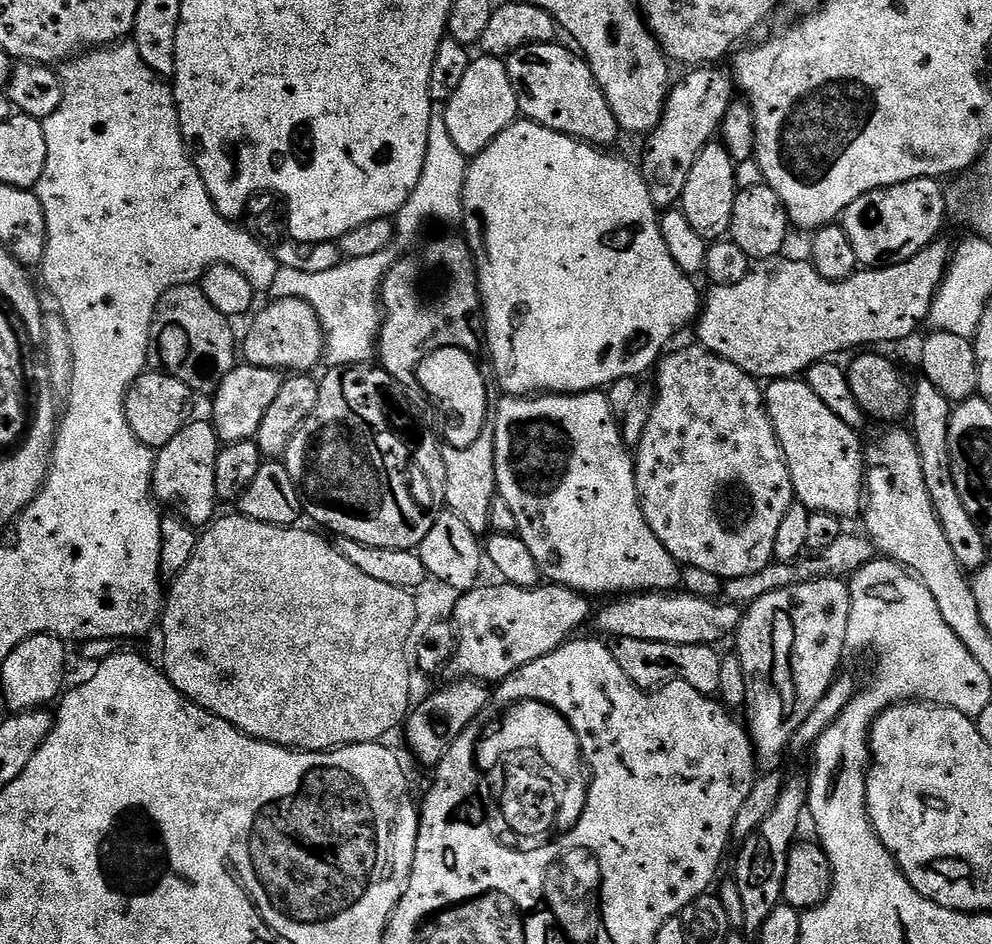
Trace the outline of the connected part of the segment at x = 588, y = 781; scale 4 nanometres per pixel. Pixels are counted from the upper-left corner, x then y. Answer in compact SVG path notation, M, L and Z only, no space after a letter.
M523 700L521 704L511 705L505 712L508 713L501 718L500 725L489 736L488 733L481 735L480 742L476 746L476 767L480 775L478 795L482 801L483 815L486 817L487 823L492 825L488 836L496 839L496 844L500 844L500 848L504 848L504 852L516 852L516 856L528 856L532 852L544 852L544 848L563 846L564 840L569 840L576 832L576 828L580 828L584 816L588 816L588 803L592 801L592 784L596 784L596 768L589 760L584 759L580 751L578 734L574 734L570 722L566 722L566 718L562 718L562 714L558 714L558 710L554 710L542 702Z

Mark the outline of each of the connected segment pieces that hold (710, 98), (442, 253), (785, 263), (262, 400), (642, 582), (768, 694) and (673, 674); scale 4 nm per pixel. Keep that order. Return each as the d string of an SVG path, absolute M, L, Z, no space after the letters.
M696 66L685 80L671 85L668 101L658 126L647 137L648 149L644 152L642 171L644 181L650 190L650 198L658 210L677 207L682 190L686 190L686 178L698 154L707 144L713 143L720 131L720 121L734 99L734 80L720 66Z
M463 235L444 236L441 240L432 240L425 246L421 252L416 252L413 256L401 255L397 263L393 264L389 272L384 276L384 282L380 285L380 299L382 301L382 323L380 326L380 339L378 341L378 360L384 371L398 381L404 387L408 388L417 383L416 369L421 364L422 360L430 353L442 349L444 347L458 347L464 349L471 354L477 353L478 342L480 343L479 333L474 330L472 324L472 315L481 311L482 305L480 302L480 287L478 286L478 278L476 277L476 259L472 256L472 251L468 248L468 242Z
M937 238L931 244L927 244L914 258L906 262L897 264L886 264L879 268L865 267L863 270L857 270L853 276L845 280L827 280L814 270L814 266L807 259L804 260L787 260L787 255L781 254L773 256L770 260L761 260L753 263L748 269L746 278L737 284L717 284L709 287L709 292L702 300L702 307L698 317L698 323L695 325L696 336L699 347L708 352L713 352L715 356L721 356L726 362L738 366L743 372L760 382L771 382L773 380L782 380L785 378L796 378L801 374L807 373L812 364L817 364L819 360L836 358L839 352L848 352L851 348L854 350L863 349L863 344L892 344L895 340L904 340L907 336L912 336L927 321L928 314L932 309L932 302L936 297L936 291L940 288L941 281L944 280L945 270L948 268L950 259L950 244L944 241L944 238Z
M237 366L222 378L216 387L212 400L212 416L210 423L216 432L221 445L237 444L250 440L258 434L258 426L262 426L262 417L270 410L274 398L278 398L278 390L282 390L285 377L275 368L254 368Z
M597 390L595 392L573 392L571 394L537 394L534 396L510 396L505 395L504 401L500 405L495 405L494 414L496 410L496 421L494 421L494 470L496 471L496 490L497 493L506 500L510 511L514 514L514 521L517 522L516 532L520 540L526 542L526 550L530 550L530 554L534 554L534 562L538 562L540 567L540 575L545 581L561 584L564 588L571 588L573 592L582 592L589 598L595 596L608 596L611 592L620 592L616 594L639 594L641 592L671 592L681 587L680 573L682 571L681 565L670 554L670 550L666 550L666 546L654 534L654 530L650 530L650 526L646 522L644 512L640 508L640 499L636 493L636 466L634 463L633 453L630 448L624 444L623 436L621 434L621 425L618 423L618 417L610 410L610 402L607 395L603 391Z
M843 579L802 582L802 586L786 586L786 590L774 590L743 609L740 617L740 628L736 631L734 637L734 643L736 643L734 654L742 662L742 674L746 674L746 698L743 707L748 708L748 720L746 719L748 736L752 739L752 749L756 752L757 761L765 769L772 770L777 767L776 763L779 762L784 752L786 754L789 751L792 736L798 730L798 726L802 726L802 722L806 722L806 718L810 718L810 710L814 710L814 706L818 706L818 702L822 702L822 694L826 694L826 690L830 690L833 680L841 671L840 659L843 658L844 652L846 653L848 648L846 626L849 622L850 590Z
M616 638L610 647L614 662L626 670L626 678L639 688L655 690L671 680L681 680L702 694L715 697L718 693L718 673L722 656L711 644L667 644L666 642L646 642L638 638Z

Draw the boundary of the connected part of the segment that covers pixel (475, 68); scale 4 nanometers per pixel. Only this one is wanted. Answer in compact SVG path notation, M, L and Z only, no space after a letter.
M477 55L473 59L470 70L466 70L463 81L458 85L456 93L443 105L446 118L446 130L450 130L450 138L454 138L454 146L462 150L469 158L477 156L502 130L516 123L520 107L514 94L514 86L510 82L508 65L499 56Z

